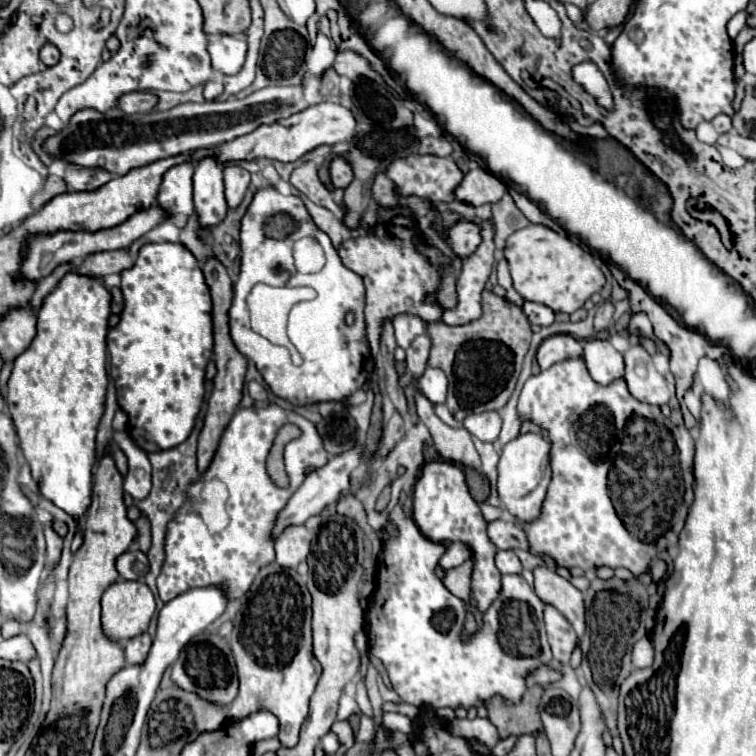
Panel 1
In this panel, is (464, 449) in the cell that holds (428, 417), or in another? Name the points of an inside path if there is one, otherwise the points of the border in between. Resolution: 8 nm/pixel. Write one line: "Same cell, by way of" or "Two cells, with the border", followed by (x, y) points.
Same cell, by way of (441, 440)

